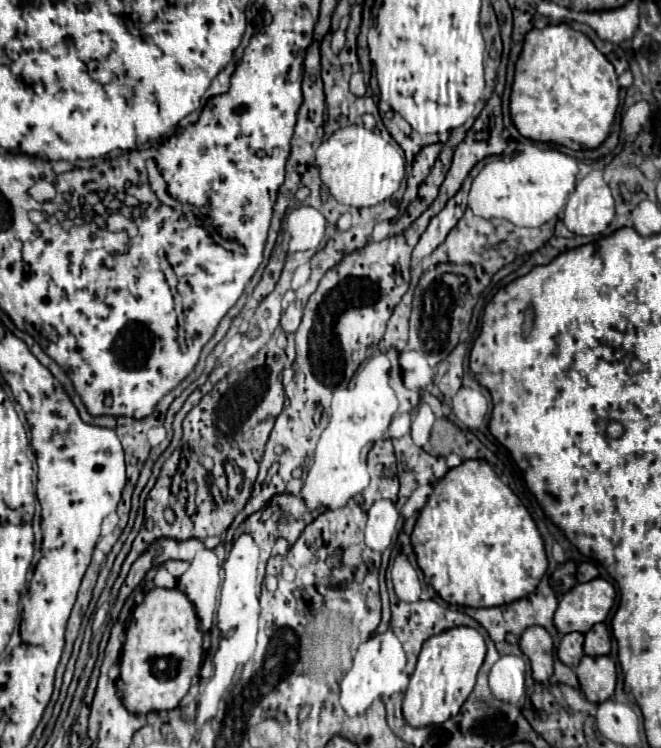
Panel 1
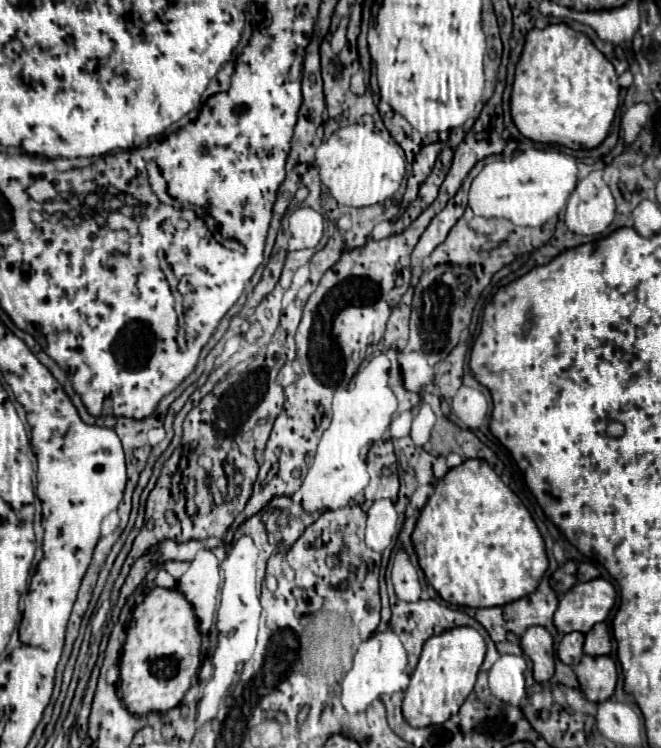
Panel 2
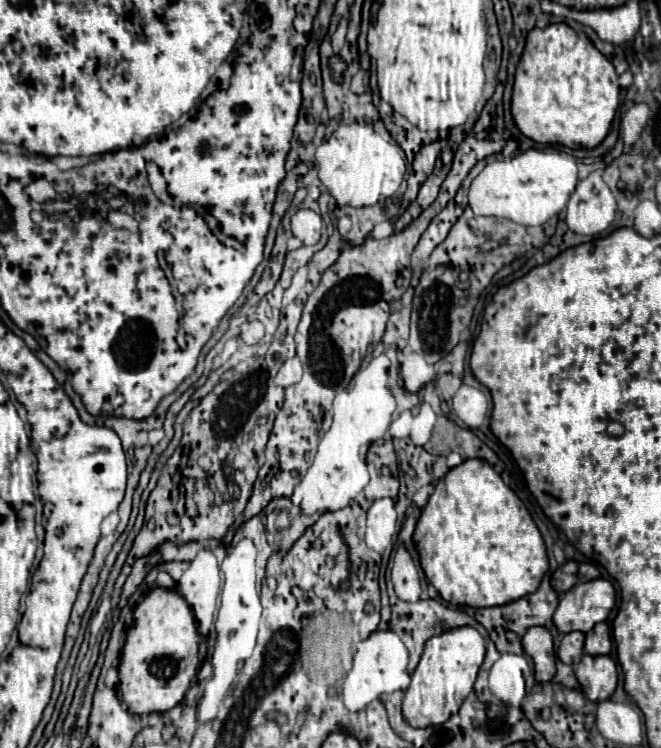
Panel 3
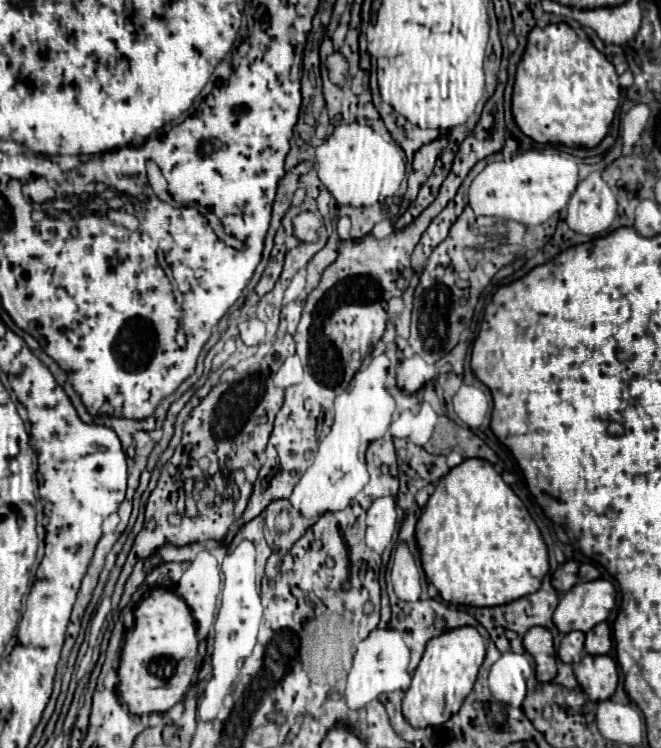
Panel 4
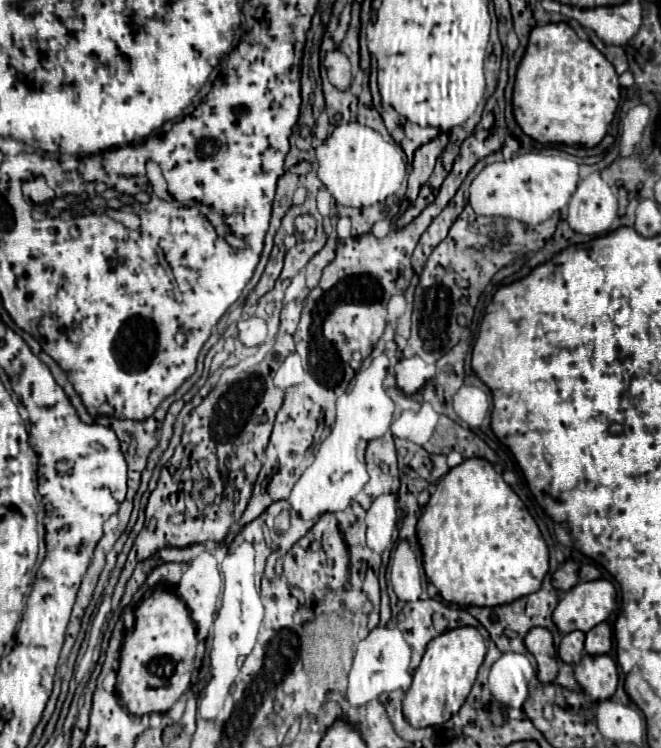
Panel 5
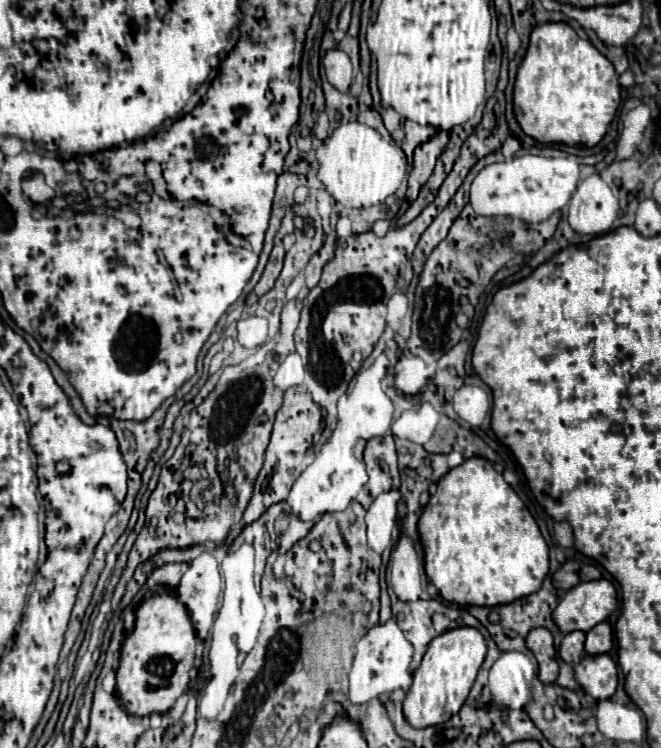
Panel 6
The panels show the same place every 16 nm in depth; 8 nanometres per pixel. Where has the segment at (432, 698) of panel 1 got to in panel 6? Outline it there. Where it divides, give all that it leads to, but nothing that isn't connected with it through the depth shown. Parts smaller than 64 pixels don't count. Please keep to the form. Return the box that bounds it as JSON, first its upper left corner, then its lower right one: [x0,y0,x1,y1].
[404,628,486,728]

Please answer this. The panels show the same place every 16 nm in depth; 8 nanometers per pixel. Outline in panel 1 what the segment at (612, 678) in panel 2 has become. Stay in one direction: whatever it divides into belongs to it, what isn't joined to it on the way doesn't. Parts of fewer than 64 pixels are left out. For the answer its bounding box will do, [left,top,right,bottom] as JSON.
[576,656,616,704]

